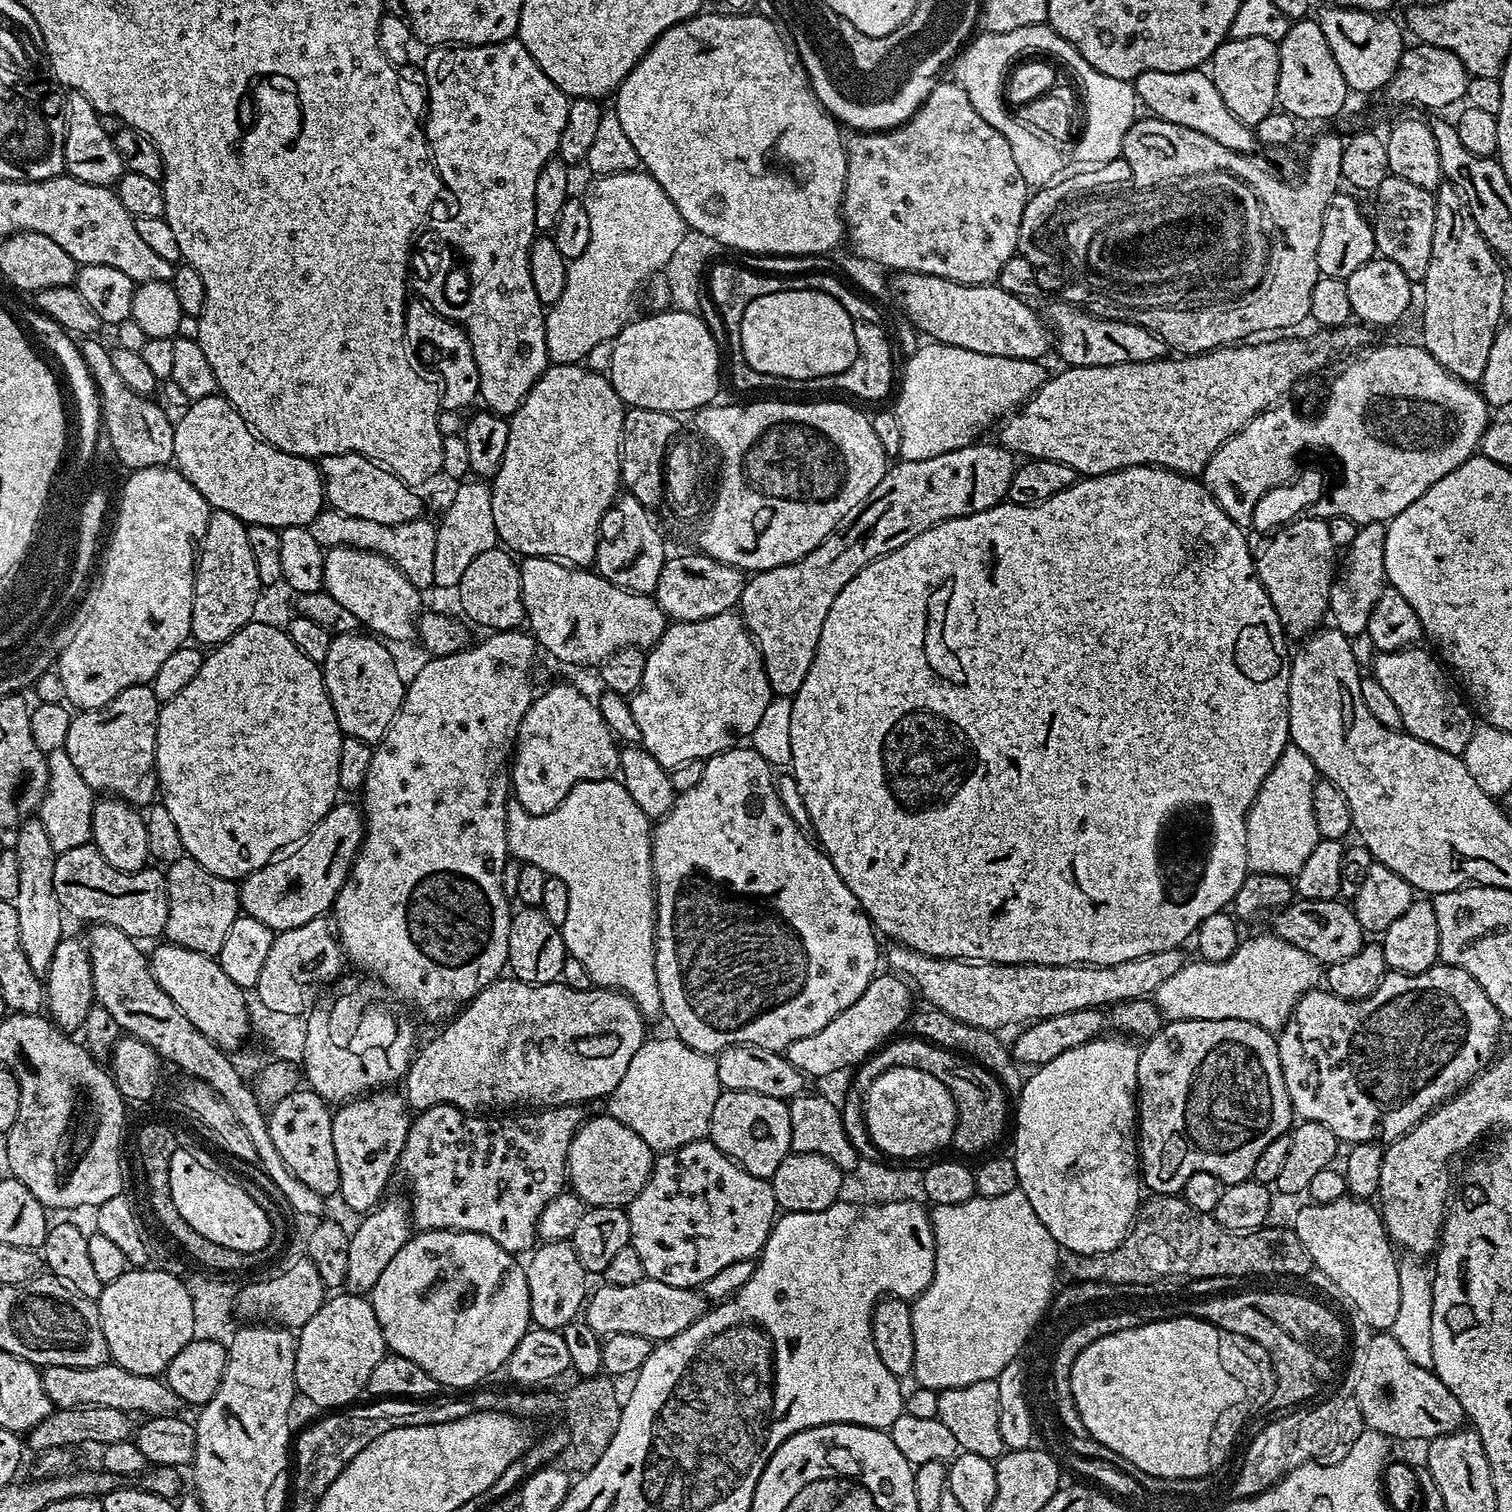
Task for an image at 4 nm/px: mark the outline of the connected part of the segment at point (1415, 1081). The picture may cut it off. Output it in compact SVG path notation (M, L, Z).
M1437 962L1430 970L1422 970L1418 974L1389 970L1378 982L1378 990L1374 990L1374 994L1361 1000L1347 1000L1336 996L1324 986L1311 988L1296 1003L1290 1018L1276 1036L1282 1078L1286 1082L1286 1094L1292 1103L1292 1111L1301 1121L1309 1120L1326 1126L1326 1130L1335 1134L1337 1141L1346 1144L1397 1140L1399 1136L1405 1136L1417 1122L1430 1116L1444 1101L1461 1092L1475 1076L1480 1075L1492 1063L1498 1052L1496 1043L1500 1040L1500 1024L1502 1025L1501 1014L1494 1006L1494 1002L1486 998L1486 990L1482 990L1482 986L1478 986L1478 982L1474 982L1474 978L1466 974L1466 970L1458 970L1458 966L1450 966L1443 962Z

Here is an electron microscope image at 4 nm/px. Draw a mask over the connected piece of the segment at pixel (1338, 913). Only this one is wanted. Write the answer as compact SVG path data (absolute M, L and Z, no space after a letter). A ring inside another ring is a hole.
M1293 899L1292 903L1275 913L1271 931L1281 936L1286 942L1306 950L1321 966L1346 962L1366 942L1366 933L1358 922L1355 911L1343 899L1335 900L1301 900Z

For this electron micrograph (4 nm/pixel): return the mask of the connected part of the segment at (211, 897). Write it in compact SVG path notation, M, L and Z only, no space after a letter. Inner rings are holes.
M185 854L178 862L167 865L168 913L164 936L167 943L177 944L186 950L219 957L222 942L230 925L241 915L240 890L237 881L210 874L194 857Z

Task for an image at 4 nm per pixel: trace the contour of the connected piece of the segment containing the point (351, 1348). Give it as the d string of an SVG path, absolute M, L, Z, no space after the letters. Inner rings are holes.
M332 1294L323 1306L298 1329L296 1342L296 1391L324 1410L340 1410L351 1405L367 1389L374 1366L386 1354L384 1335L372 1309L371 1299L363 1295Z

